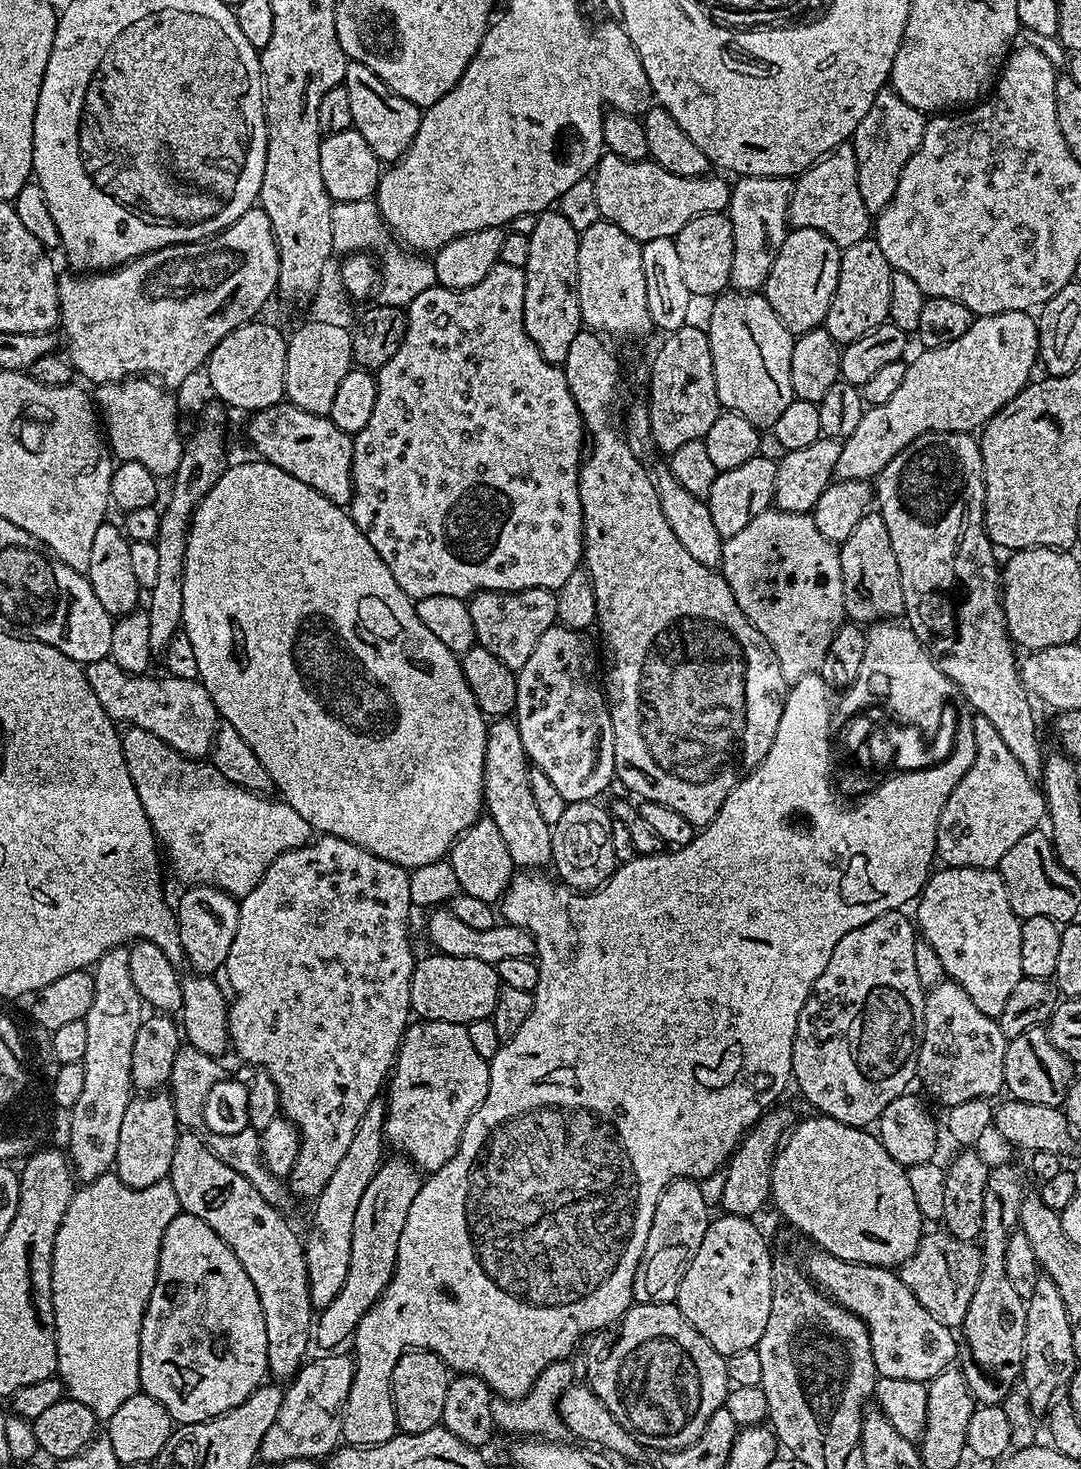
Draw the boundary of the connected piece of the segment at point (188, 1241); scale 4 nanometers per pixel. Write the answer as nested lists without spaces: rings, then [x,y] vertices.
[[[180,1211],[166,1226],[158,1254],[158,1270],[140,1331],[140,1386],[150,1398],[162,1402],[177,1425],[197,1424],[234,1410],[258,1386],[258,1301],[250,1274],[234,1258],[234,1250],[194,1214]]]

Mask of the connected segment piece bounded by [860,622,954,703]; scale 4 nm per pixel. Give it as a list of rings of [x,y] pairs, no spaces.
[[[877,622],[867,629],[866,658],[862,658],[860,680],[881,676],[892,684],[890,698],[894,703],[914,702],[920,697],[932,698],[936,692],[950,690],[954,686],[936,669],[928,651],[921,646],[912,629],[900,622]]]

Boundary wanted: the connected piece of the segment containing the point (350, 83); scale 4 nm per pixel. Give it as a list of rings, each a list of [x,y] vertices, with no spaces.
[[[349,62],[346,66],[342,87],[346,94],[350,94],[352,127],[358,130],[358,134],[362,134],[362,138],[366,138],[366,143],[370,150],[374,150],[376,157],[382,162],[395,162],[402,154],[406,154],[418,134],[422,115],[419,106],[394,94],[394,90],[390,90],[390,86],[386,86],[386,82],[382,82],[378,74],[374,74],[374,70],[355,62]]]

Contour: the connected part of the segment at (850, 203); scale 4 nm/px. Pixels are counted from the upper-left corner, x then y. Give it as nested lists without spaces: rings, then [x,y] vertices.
[[[851,143],[840,144],[823,160],[811,164],[795,177],[788,203],[788,222],[792,228],[813,228],[826,234],[826,238],[833,240],[841,250],[869,239],[874,216],[866,210],[866,202],[862,202],[862,193],[858,190],[856,155]]]

